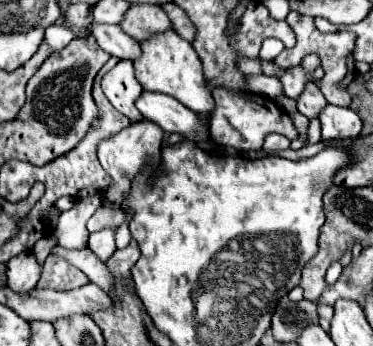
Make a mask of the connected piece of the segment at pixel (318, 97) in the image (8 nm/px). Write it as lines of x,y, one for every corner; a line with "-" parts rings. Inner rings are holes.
308,82
304,92
296,98
296,108
298,112
302,112
306,118
316,118
318,112
326,106
328,102
324,100
324,96
320,94
318,86
314,82

